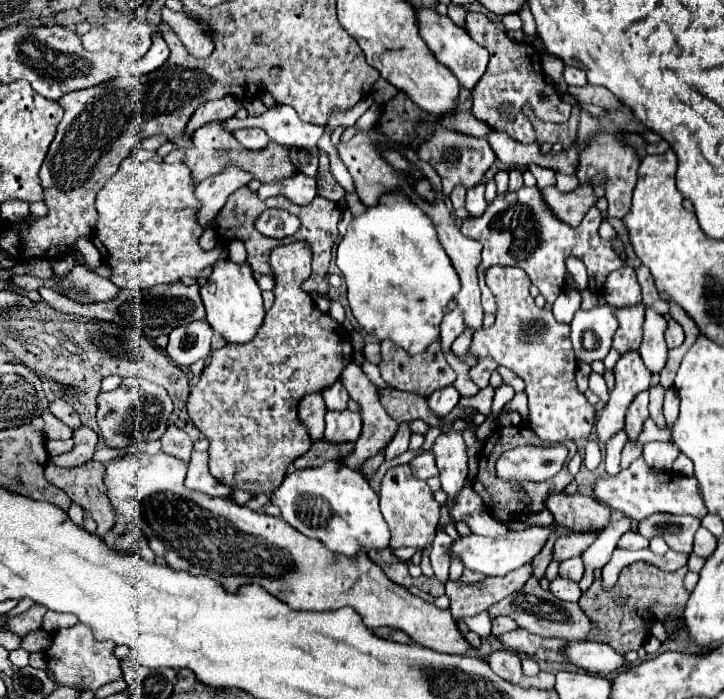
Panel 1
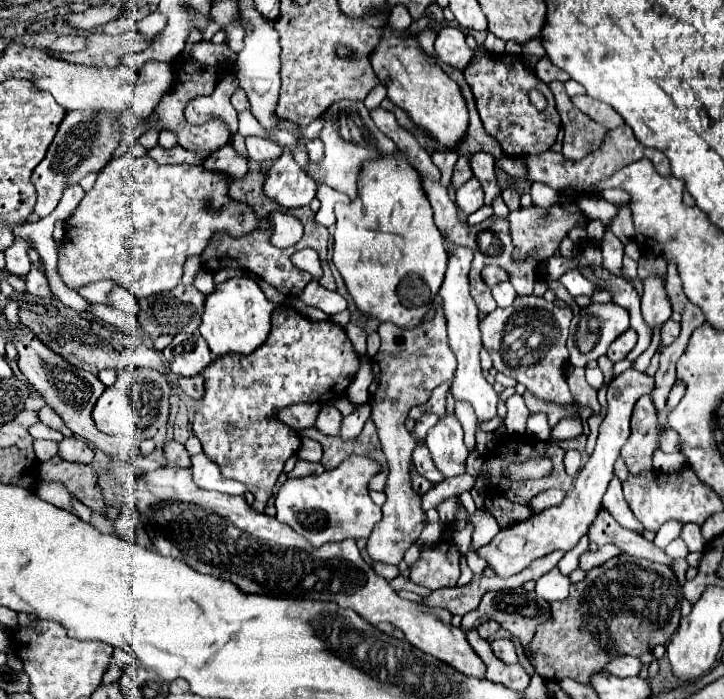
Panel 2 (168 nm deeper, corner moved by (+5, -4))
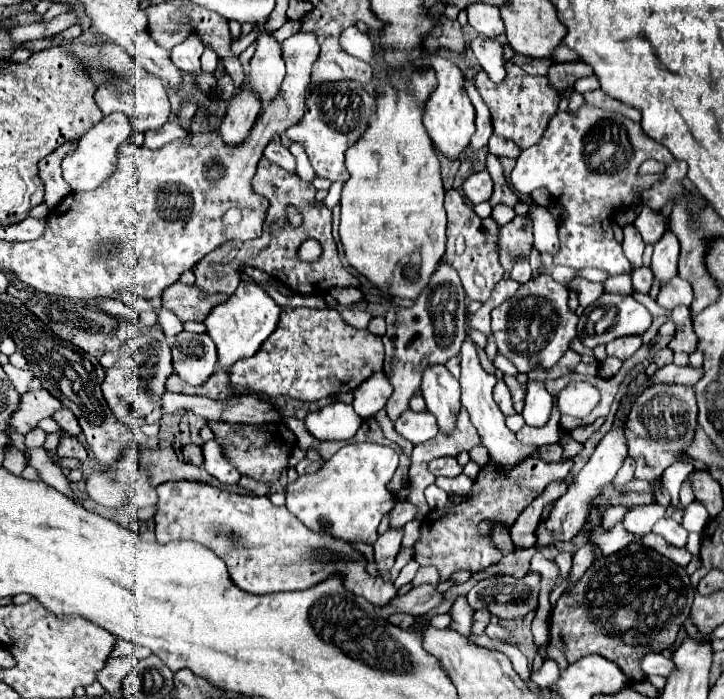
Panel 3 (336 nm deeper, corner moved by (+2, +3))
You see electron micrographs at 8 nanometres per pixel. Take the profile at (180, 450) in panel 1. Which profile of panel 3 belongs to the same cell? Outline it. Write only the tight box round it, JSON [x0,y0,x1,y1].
[183,444,203,466]

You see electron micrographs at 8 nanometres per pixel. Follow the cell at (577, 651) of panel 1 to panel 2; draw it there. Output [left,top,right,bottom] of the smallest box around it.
[602,655,642,677]

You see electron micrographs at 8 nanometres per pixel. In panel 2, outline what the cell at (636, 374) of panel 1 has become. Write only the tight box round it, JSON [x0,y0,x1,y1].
[478,367,654,579]

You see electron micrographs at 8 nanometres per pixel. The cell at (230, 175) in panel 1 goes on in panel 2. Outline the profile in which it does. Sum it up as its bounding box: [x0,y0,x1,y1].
[204,145,248,181]

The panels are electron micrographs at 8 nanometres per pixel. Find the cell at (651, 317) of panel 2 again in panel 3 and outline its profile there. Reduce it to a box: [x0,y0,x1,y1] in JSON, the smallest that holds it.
[651,230,679,284]

